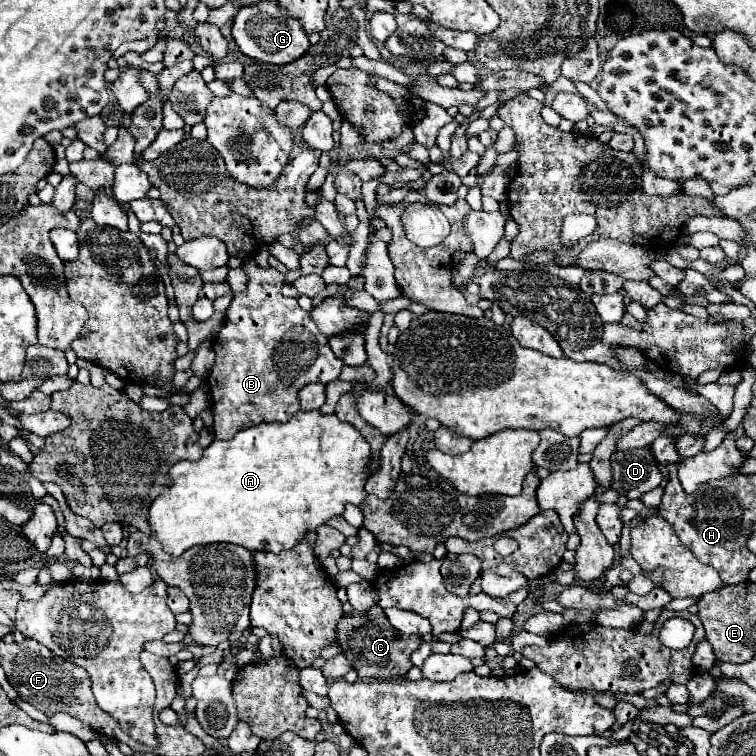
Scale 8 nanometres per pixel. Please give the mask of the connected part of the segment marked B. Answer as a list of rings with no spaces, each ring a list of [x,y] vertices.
[[[254,258],[242,262],[240,266],[248,274],[248,284],[244,292],[234,294],[228,310],[226,322],[218,336],[212,340],[212,350],[216,362],[206,378],[212,396],[212,416],[214,416],[214,436],[218,440],[230,440],[242,428],[258,426],[262,422],[284,422],[290,420],[300,410],[298,392],[312,382],[328,384],[334,380],[332,372],[340,372],[344,362],[334,356],[328,346],[328,338],[320,334],[310,312],[302,310],[296,298],[284,298],[280,288],[284,286],[284,274],[266,266],[258,266]]]

